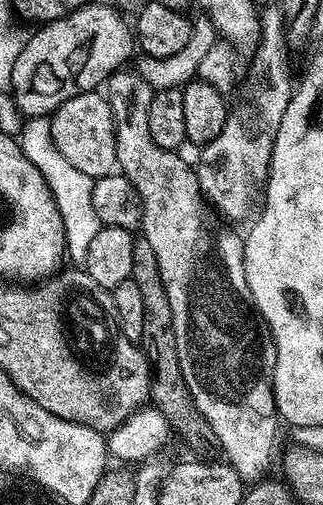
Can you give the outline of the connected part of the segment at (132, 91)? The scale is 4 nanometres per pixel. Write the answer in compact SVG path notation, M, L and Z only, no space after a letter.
M121 70L106 81L108 105L116 127L116 163L119 171L134 186L140 199L142 237L150 242L157 258L158 274L173 314L174 338L177 339L178 362L182 377L196 401L201 416L217 434L223 459L251 486L267 477L272 468L272 451L276 448L278 413L272 389L272 368L276 365L276 344L256 308L254 293L246 282L244 241L241 233L227 228L196 177L195 167L180 157L179 151L159 148L150 138L150 102L153 88L137 71Z

